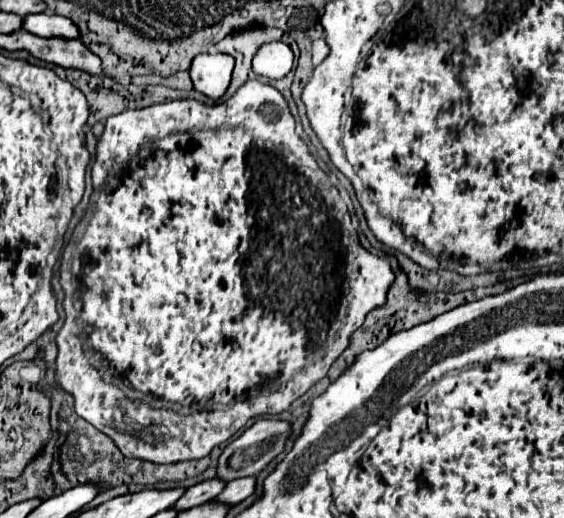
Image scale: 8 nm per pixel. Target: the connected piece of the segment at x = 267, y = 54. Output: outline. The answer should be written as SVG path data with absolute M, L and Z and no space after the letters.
M272 42L272 44L264 44L258 50L258 54L252 60L252 70L258 76L276 80L276 78L284 78L292 70L292 62L294 62L292 50L284 42Z

